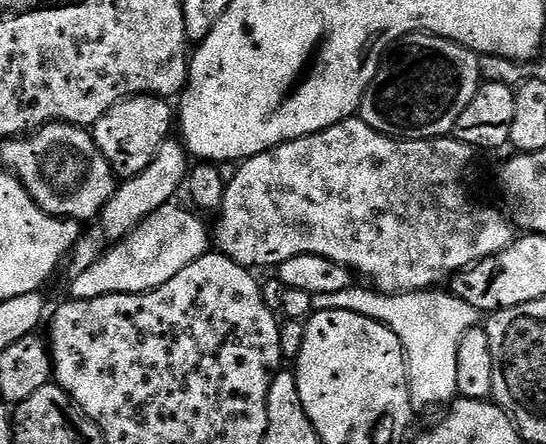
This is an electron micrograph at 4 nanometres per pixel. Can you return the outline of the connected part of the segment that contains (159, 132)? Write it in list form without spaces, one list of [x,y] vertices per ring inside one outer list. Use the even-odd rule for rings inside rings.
[[[151,95],[129,97],[128,100],[120,101],[114,107],[110,107],[110,111],[106,111],[106,115],[102,115],[102,119],[98,119],[98,123],[91,126],[92,137],[96,140],[97,147],[110,163],[110,167],[117,178],[127,179],[146,171],[146,167],[150,167],[152,160],[160,154],[162,143],[169,140],[171,133],[168,132],[171,129],[173,132],[174,129],[174,109],[173,106],[171,109],[168,105],[171,104],[162,97]]]

